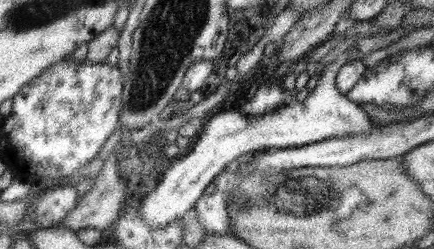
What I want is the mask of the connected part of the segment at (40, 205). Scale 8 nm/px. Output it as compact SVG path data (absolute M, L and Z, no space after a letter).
M58 187L57 189L47 189L37 193L39 198L35 201L33 213L39 225L44 228L60 225L60 221L77 205L78 191L73 187Z

